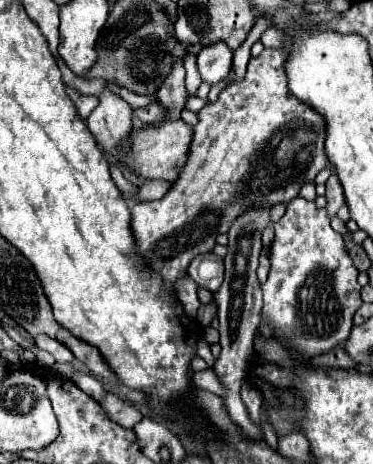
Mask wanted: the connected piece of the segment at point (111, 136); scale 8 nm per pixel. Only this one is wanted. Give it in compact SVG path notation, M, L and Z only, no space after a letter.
M110 89L102 91L98 99L100 103L90 113L86 123L98 145L102 145L102 149L118 163L118 143L128 139L132 133L132 109Z

